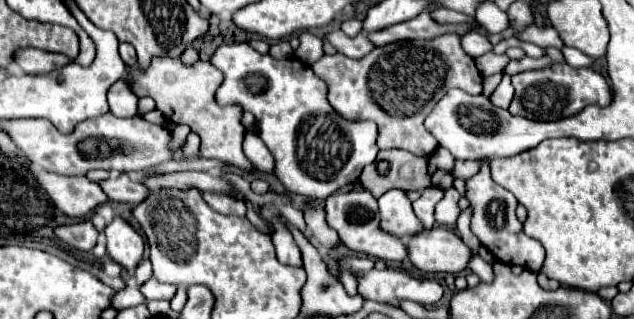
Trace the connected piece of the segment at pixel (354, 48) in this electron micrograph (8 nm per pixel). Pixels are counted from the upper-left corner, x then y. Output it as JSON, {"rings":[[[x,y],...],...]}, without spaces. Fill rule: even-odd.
{"rings":[[[343,30],[329,32],[329,34],[325,36],[325,40],[331,42],[331,46],[333,46],[337,52],[341,52],[341,54],[345,54],[345,56],[349,56],[349,58],[363,58],[365,54],[369,54],[369,52],[375,48],[363,34],[357,34],[355,38],[349,38]]]}

